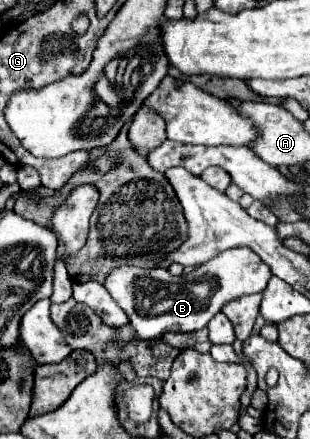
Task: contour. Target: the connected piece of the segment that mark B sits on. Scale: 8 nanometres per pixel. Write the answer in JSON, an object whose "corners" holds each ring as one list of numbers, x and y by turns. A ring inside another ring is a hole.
{"corners":[[240,246,224,250,210,262,198,266,194,272,182,276,172,276,164,268,120,266,110,270,104,288,130,316,130,324,134,326,136,336,150,340,166,332,194,332,204,328,226,302,244,294,262,292,270,276,272,272,262,262,262,258,258,258,258,254,254,254,248,246],[204,290,208,290,208,294,202,294]]}

